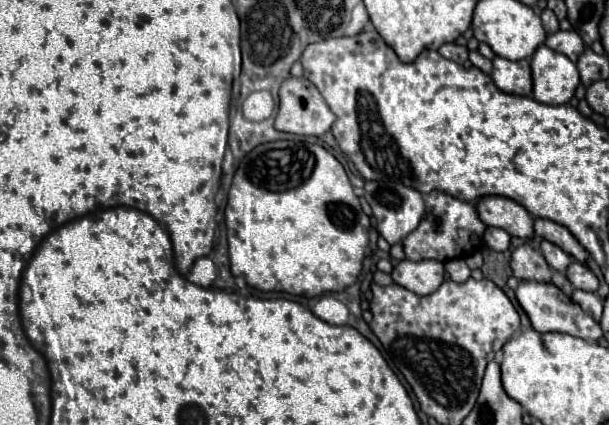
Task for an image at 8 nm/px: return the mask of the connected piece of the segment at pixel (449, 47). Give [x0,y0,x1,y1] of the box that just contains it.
[438,44,468,64]

